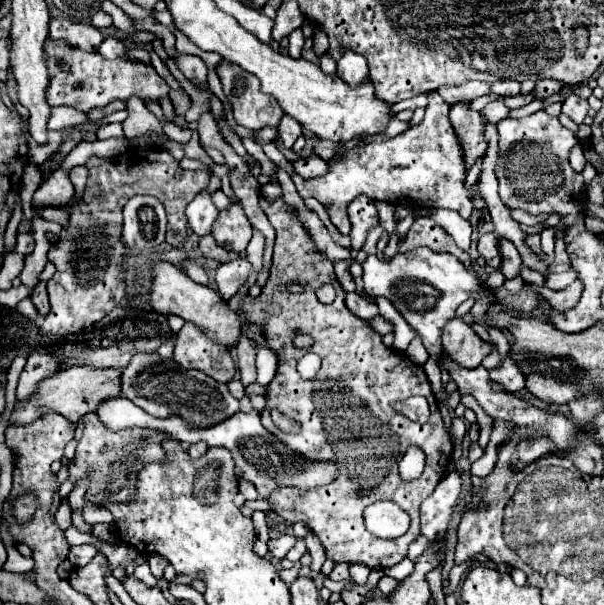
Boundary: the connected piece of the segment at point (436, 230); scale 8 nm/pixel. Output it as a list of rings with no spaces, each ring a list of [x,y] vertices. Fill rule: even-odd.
[[[415,218],[407,238],[399,244],[399,252],[407,252],[413,248],[431,248],[435,252],[448,252],[458,255],[459,248],[456,246],[451,236],[431,218]]]

